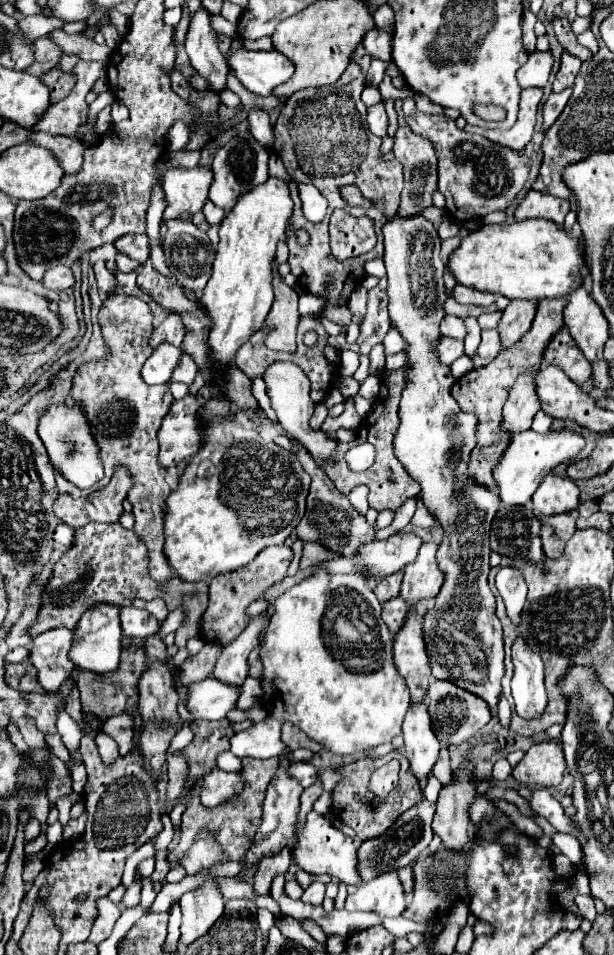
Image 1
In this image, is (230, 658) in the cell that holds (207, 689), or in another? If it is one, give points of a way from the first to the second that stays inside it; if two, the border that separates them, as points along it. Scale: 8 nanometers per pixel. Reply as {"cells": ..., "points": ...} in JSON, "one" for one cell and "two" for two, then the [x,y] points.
{"cells":"two","points":[[212,677],[213,679],[216,679],[216,682],[228,683],[230,686],[240,688]]}

